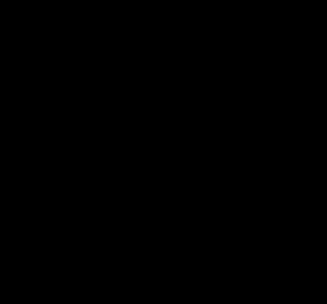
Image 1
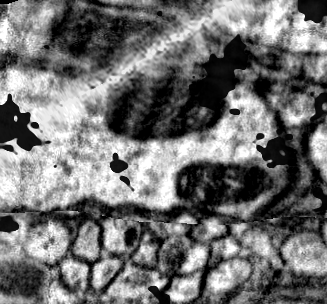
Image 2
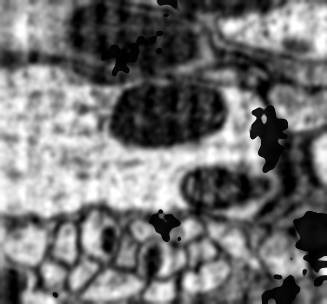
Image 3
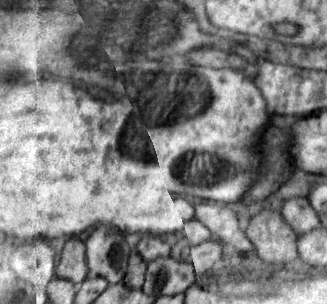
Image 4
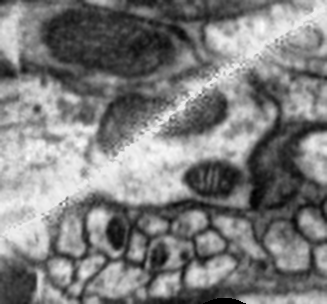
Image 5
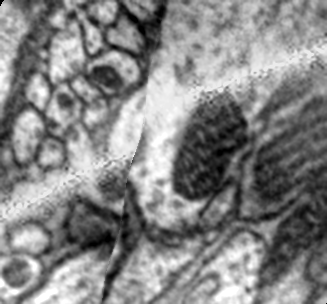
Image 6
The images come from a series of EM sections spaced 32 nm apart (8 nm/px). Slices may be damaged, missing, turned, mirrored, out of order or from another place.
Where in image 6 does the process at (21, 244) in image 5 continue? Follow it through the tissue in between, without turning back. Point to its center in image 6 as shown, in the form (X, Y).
(144, 2)

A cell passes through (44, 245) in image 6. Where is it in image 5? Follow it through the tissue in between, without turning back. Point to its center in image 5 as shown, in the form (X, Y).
(311, 223)

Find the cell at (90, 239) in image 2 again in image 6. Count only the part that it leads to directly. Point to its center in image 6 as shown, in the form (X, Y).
(123, 34)

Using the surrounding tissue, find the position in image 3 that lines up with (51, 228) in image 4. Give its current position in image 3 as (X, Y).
(43, 211)

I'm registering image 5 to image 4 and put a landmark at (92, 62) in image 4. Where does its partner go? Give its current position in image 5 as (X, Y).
(75, 51)

